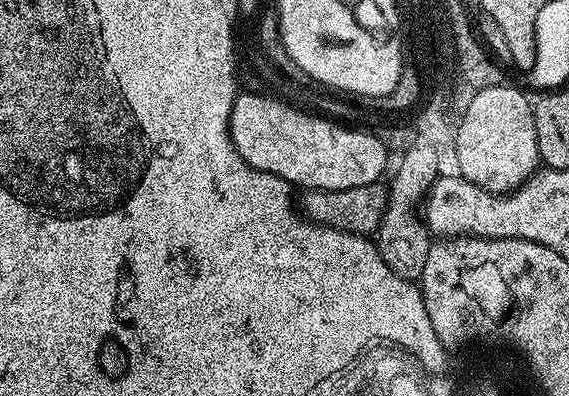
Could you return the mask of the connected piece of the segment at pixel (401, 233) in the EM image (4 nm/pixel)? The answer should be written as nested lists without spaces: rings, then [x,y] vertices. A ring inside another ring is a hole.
[[[426,143],[418,144],[408,149],[406,146],[398,160],[395,177],[389,183],[386,213],[375,232],[375,242],[386,265],[398,277],[414,281],[422,278],[426,256],[433,244],[430,230],[417,212],[433,182],[441,175],[438,150]]]

